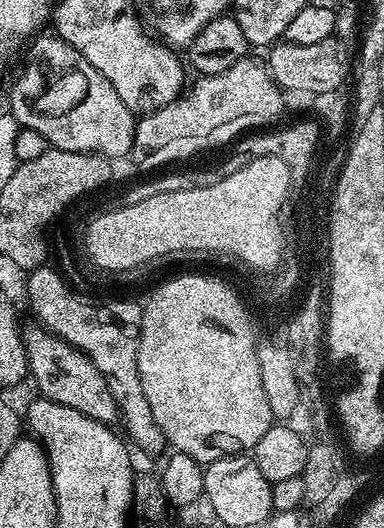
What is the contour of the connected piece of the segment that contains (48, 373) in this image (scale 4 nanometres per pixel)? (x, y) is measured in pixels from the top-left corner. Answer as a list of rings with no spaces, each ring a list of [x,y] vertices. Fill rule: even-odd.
[[[38,325],[23,331],[23,344],[27,350],[27,370],[30,378],[35,378],[35,387],[39,390],[36,392],[42,398],[69,405],[69,409],[77,409],[77,413],[85,413],[85,417],[93,417],[93,421],[108,425],[120,422],[119,406],[113,401],[113,393],[109,393],[109,385],[105,385],[105,377],[101,377],[97,365],[93,365],[85,353]]]

